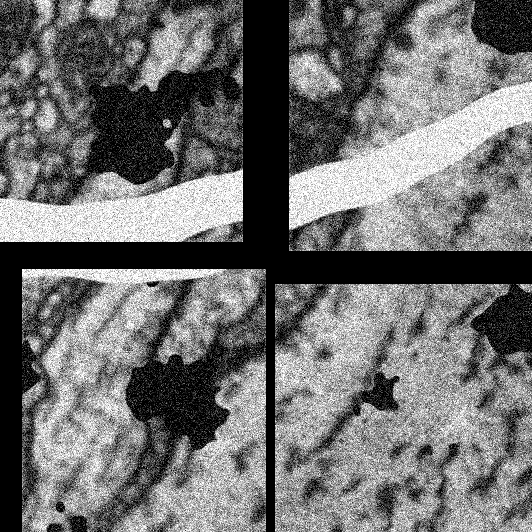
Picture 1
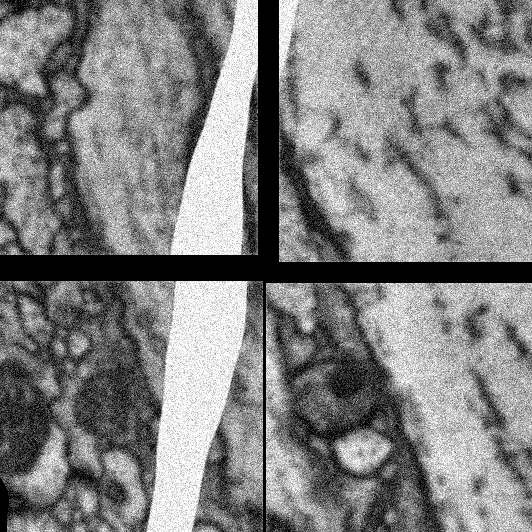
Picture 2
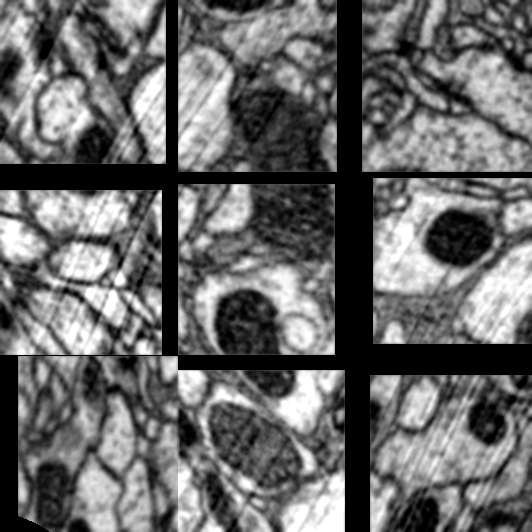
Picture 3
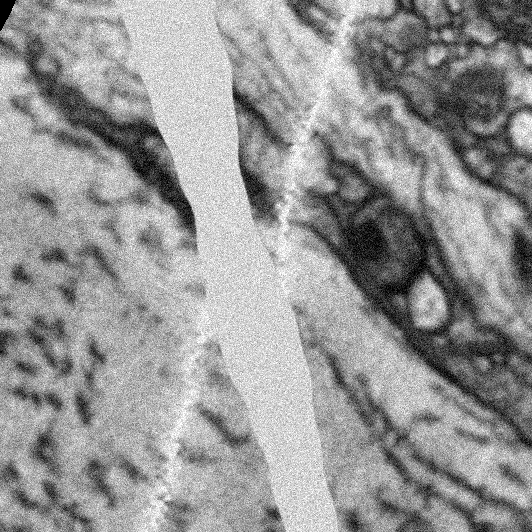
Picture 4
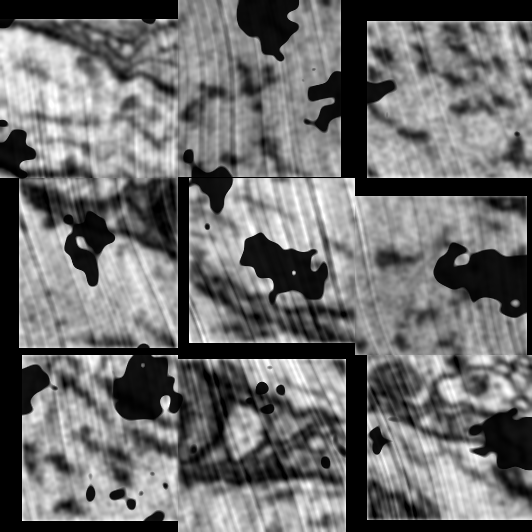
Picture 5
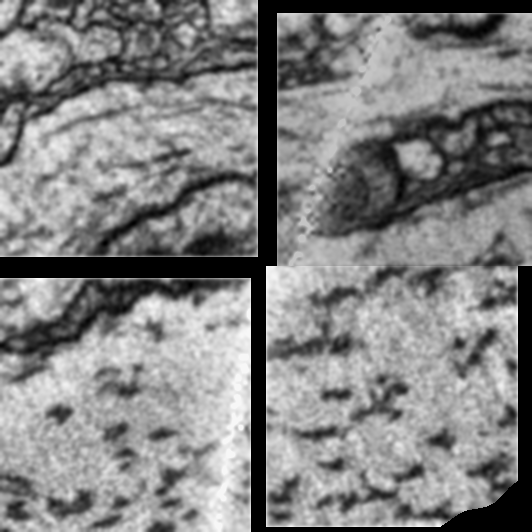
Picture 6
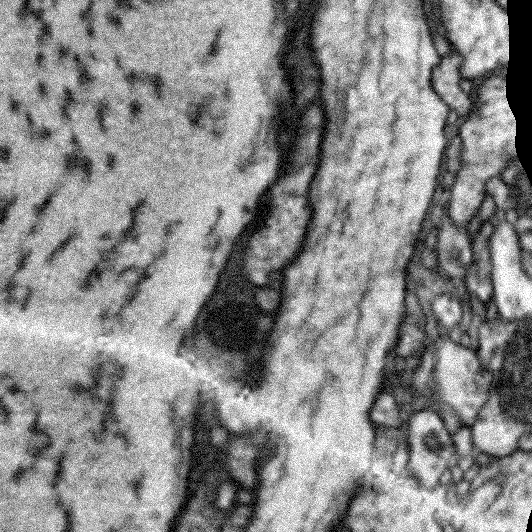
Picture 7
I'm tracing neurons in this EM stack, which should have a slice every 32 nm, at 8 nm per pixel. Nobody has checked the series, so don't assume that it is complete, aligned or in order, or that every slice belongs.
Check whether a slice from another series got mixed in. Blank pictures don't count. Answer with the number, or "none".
3

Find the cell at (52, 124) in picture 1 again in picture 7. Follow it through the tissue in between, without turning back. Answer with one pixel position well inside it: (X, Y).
(448, 312)

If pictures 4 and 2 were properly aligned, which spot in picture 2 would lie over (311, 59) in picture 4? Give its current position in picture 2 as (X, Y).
(101, 186)

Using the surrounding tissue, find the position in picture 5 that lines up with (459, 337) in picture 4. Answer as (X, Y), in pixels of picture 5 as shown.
(283, 431)

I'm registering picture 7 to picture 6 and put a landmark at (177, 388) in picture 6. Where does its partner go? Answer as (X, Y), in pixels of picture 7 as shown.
(179, 158)

